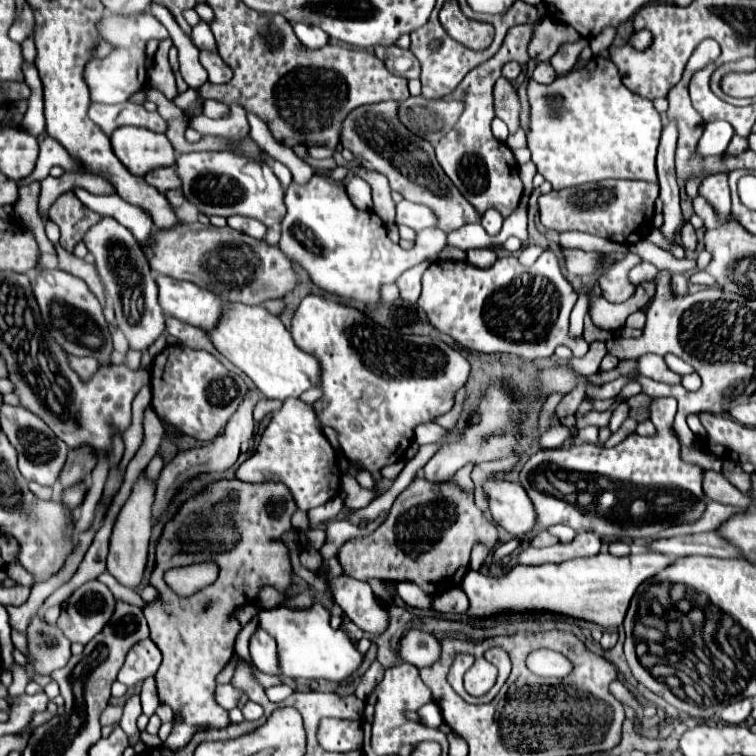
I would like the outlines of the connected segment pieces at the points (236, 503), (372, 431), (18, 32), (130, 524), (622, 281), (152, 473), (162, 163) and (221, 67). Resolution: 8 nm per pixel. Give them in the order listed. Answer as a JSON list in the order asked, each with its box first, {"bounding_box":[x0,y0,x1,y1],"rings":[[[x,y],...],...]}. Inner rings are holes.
[{"bounding_box":[145,479,297,751],"rings":[[[221,479],[207,493],[189,499],[183,509],[169,521],[163,529],[163,537],[157,545],[157,563],[151,573],[151,585],[159,591],[159,599],[145,607],[145,619],[149,623],[149,631],[153,633],[153,641],[163,653],[163,663],[155,675],[159,703],[169,705],[173,709],[173,729],[165,741],[165,747],[179,751],[183,749],[191,737],[199,731],[213,731],[229,727],[229,711],[225,711],[215,701],[215,685],[217,675],[229,663],[235,653],[235,639],[241,631],[241,625],[233,619],[235,607],[257,601],[257,591],[261,585],[271,585],[279,591],[285,591],[291,585],[291,563],[289,551],[281,541],[281,535],[291,527],[291,515],[297,509],[291,493],[287,493],[285,485],[267,483],[267,485],[247,485],[239,479]],[[199,561],[215,561],[219,565],[219,577],[213,585],[201,589],[191,597],[179,597],[165,583],[163,575],[167,569],[191,565]]]},{"bounding_box":[291,295,469,479],"rings":[[[307,295],[299,303],[291,319],[291,335],[303,351],[317,353],[319,363],[323,363],[323,399],[313,405],[321,425],[333,427],[339,433],[343,455],[369,473],[375,473],[375,479],[381,477],[381,467],[405,455],[413,443],[413,429],[417,425],[445,415],[453,407],[455,393],[465,385],[469,375],[467,359],[447,343],[425,335],[407,335],[407,339],[403,339],[397,331],[377,325],[359,309],[323,295]]]},{"bounding_box":[9,1,35,43],"rings":[[[27,1],[21,5],[21,13],[13,21],[9,29],[9,37],[17,43],[23,43],[27,37],[35,37],[35,17]]]},{"bounding_box":[107,473,155,589],"rings":[[[141,473],[139,481],[133,487],[131,497],[123,505],[109,543],[109,557],[107,557],[107,571],[125,587],[137,589],[137,585],[143,581],[145,567],[147,567],[147,551],[149,551],[149,537],[151,537],[151,503],[155,495],[155,485],[151,485],[145,479],[145,473]]]},{"bounding_box":[599,253,643,303],"rings":[[[625,253],[623,259],[617,259],[609,265],[599,275],[599,287],[603,291],[603,297],[609,303],[623,303],[635,293],[635,285],[629,281],[629,271],[639,265],[643,259],[635,253]]]},{"bounding_box":[146,456,163,482],"rings":[[[156,456],[156,458],[153,458],[146,467],[146,473],[148,474],[147,477],[153,482],[157,481],[163,467],[163,459],[161,459],[159,456]]]},{"bounding_box":[111,127,177,177],"rings":[[[143,127],[115,129],[111,133],[111,145],[113,153],[129,169],[129,173],[139,177],[157,167],[171,167],[177,157],[165,135],[151,133]]]},{"bounding_box":[201,51,231,83],"rings":[[[201,51],[201,63],[207,69],[211,83],[227,83],[231,79],[231,69],[223,63],[223,59],[219,55]]]}]

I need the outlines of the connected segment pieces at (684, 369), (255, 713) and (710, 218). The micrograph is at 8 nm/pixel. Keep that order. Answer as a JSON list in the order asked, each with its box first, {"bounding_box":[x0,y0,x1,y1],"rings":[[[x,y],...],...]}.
[{"bounding_box":[665,355,693,375],"rings":[[[667,355],[667,357],[665,357],[665,363],[667,363],[667,367],[669,367],[671,371],[675,371],[675,373],[679,373],[679,375],[693,373],[693,367],[691,367],[689,363],[685,363],[683,359],[675,357],[675,355]]]},{"bounding_box":[242,701,264,720],"rings":[[[248,701],[242,709],[246,720],[257,720],[264,715],[264,709],[253,701]]]},{"bounding_box":[693,197,717,229],"rings":[[[695,197],[693,199],[693,211],[703,219],[705,229],[713,229],[717,225],[715,211],[711,209],[711,205],[707,205],[707,201],[703,201],[703,197]]]}]

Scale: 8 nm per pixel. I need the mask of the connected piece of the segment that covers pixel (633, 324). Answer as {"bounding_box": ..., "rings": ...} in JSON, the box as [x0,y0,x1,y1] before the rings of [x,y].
{"bounding_box":[625,310,646,329],"rings":[[[642,310],[636,311],[631,314],[625,323],[625,327],[633,328],[633,329],[643,329],[646,323],[646,313]]]}

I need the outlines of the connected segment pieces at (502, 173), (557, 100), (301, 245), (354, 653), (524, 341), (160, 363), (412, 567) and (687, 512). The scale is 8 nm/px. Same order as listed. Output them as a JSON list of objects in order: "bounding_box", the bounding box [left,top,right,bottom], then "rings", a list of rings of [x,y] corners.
[{"bounding_box":[437,25,531,217],"rings":[[[517,25],[511,27],[501,49],[485,63],[475,67],[471,73],[467,73],[465,81],[447,97],[441,97],[441,101],[461,101],[463,103],[463,113],[459,121],[455,123],[455,129],[451,129],[437,145],[437,161],[447,173],[447,177],[455,183],[455,187],[479,209],[479,213],[485,213],[489,207],[495,207],[501,211],[503,217],[507,217],[519,203],[521,193],[523,193],[523,183],[517,175],[517,163],[511,153],[511,149],[497,141],[491,133],[491,121],[495,117],[493,113],[493,85],[501,77],[501,67],[509,61],[519,61],[525,59],[529,61],[527,55],[527,43],[531,39],[531,25]]]},{"bounding_box":[527,55,661,189],"rings":[[[597,55],[583,69],[559,75],[549,85],[539,85],[527,79],[529,99],[529,131],[527,147],[537,171],[553,185],[553,189],[577,187],[583,183],[597,183],[603,179],[643,179],[657,181],[655,153],[661,135],[661,115],[649,99],[631,93],[619,77],[617,65],[609,57]]]},{"bounding_box":[279,175,447,303],"rings":[[[313,175],[309,179],[309,183],[305,183],[305,185],[291,183],[289,189],[285,191],[285,207],[287,207],[287,213],[283,217],[283,235],[281,235],[279,247],[283,251],[287,251],[287,257],[291,257],[291,261],[297,261],[299,265],[303,265],[311,273],[313,283],[317,287],[321,287],[323,291],[335,293],[341,297],[349,297],[349,299],[357,299],[363,303],[377,303],[381,285],[393,283],[405,269],[409,269],[415,263],[423,261],[425,257],[441,251],[445,247],[445,239],[447,239],[447,235],[439,229],[423,231],[423,233],[419,233],[417,245],[413,249],[409,249],[409,251],[401,249],[387,237],[383,221],[373,211],[357,209],[349,201],[345,187],[331,183],[327,177],[321,177],[321,175]]]},{"bounding_box":[259,603,363,683],"rings":[[[313,603],[305,609],[287,605],[261,609],[259,621],[261,627],[275,637],[283,679],[325,679],[343,683],[363,661],[363,655],[355,649],[349,635],[345,631],[335,631],[329,625],[329,609],[321,603]]]},{"bounding_box":[417,249,589,361],"rings":[[[547,249],[531,267],[521,265],[515,255],[497,259],[489,269],[479,269],[469,261],[435,261],[423,275],[423,291],[417,303],[429,315],[431,325],[451,335],[465,349],[481,353],[513,353],[517,357],[537,361],[551,357],[557,345],[567,345],[575,357],[583,357],[587,353],[589,343],[583,337],[569,335],[569,313],[575,301],[575,287],[563,275],[557,255]]]},{"bounding_box":[151,345,247,441],"rings":[[[167,345],[153,359],[151,393],[151,407],[161,423],[193,439],[213,441],[247,397],[247,383],[205,349]]]},{"bounding_box":[337,475,497,593],"rings":[[[417,475],[395,499],[389,517],[385,517],[371,535],[345,541],[339,547],[337,559],[345,575],[359,581],[413,581],[427,593],[443,593],[461,585],[469,569],[469,553],[475,539],[495,545],[497,529],[475,505],[473,493],[463,491],[451,479],[433,483]]]},{"bounding_box":[519,397,709,545],"rings":[[[673,397],[651,401],[651,421],[657,429],[653,437],[631,433],[613,449],[583,445],[535,453],[519,473],[539,517],[535,533],[563,523],[631,545],[637,539],[653,539],[671,525],[695,523],[709,499],[703,493],[703,469],[681,459],[681,445],[673,435],[675,411]]]}]

